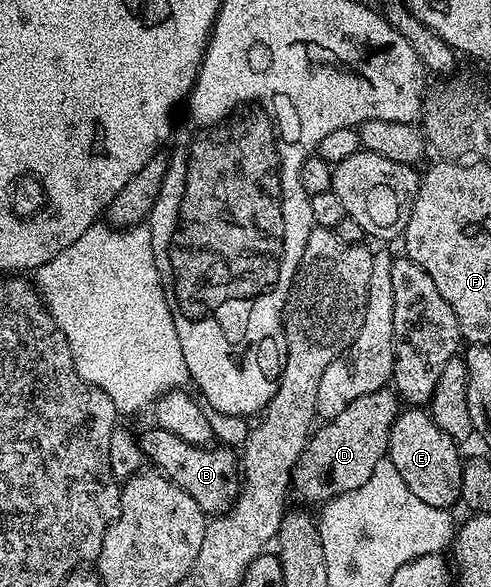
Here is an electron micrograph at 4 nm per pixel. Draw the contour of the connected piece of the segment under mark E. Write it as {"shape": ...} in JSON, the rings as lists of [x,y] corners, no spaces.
{"shape":[[[404,409],[390,429],[386,459],[394,465],[394,469],[398,469],[402,481],[406,481],[410,493],[414,493],[418,501],[452,509],[460,503],[462,469],[465,464],[456,447],[459,447],[457,440],[452,439],[448,433],[442,433],[427,410]]]}

